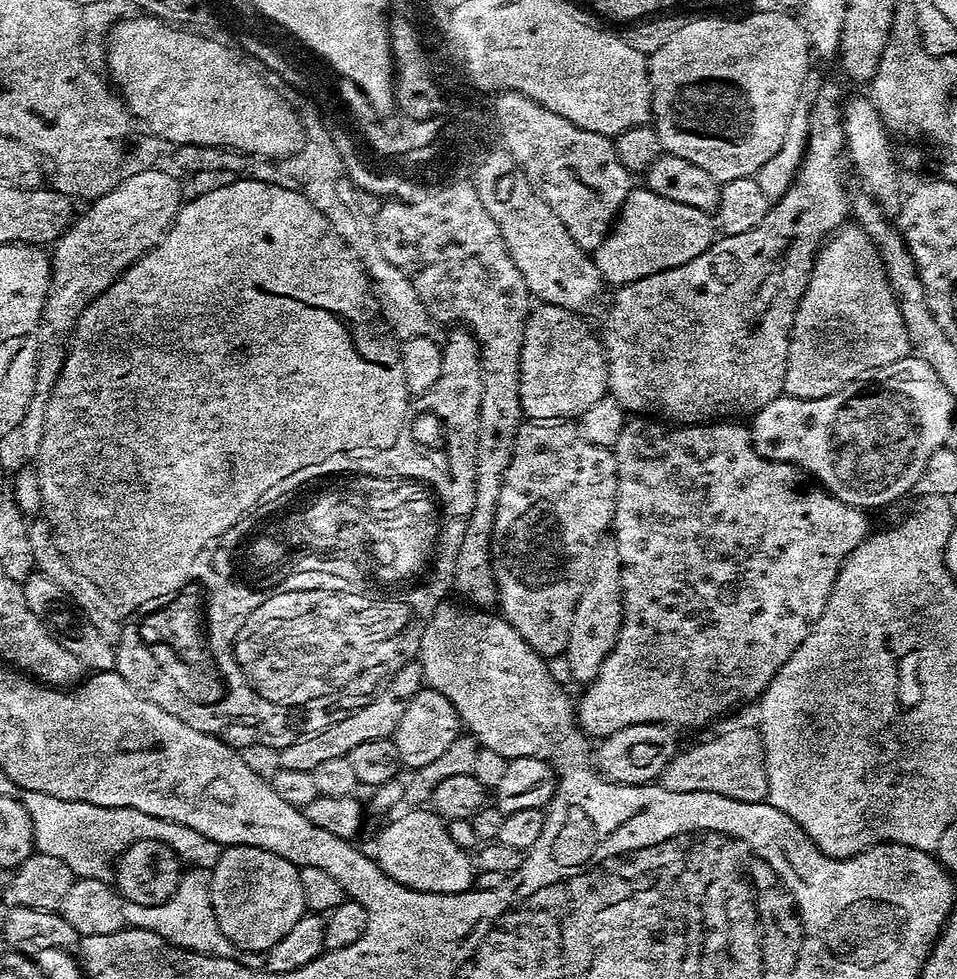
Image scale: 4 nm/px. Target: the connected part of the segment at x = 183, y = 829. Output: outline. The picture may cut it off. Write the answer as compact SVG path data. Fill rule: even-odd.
M21 791L18 799L32 823L35 851L54 854L54 858L63 858L66 866L70 866L70 870L80 878L94 876L98 880L108 880L112 861L140 841L162 841L170 846L183 863L190 863L198 868L190 871L187 869L181 875L175 894L164 904L138 906L125 903L125 925L150 930L175 948L205 952L208 956L218 958L237 959L238 950L232 945L230 938L222 934L222 926L218 926L218 918L214 918L213 900L210 898L211 869L218 862L221 845L190 827L168 819L154 818L134 807L103 808L81 800L54 798L45 792Z

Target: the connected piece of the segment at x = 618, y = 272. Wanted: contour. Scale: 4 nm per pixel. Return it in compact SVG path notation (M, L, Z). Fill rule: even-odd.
M643 186L633 187L626 202L620 208L611 232L594 253L596 271L612 283L612 286L629 284L638 278L670 270L698 258L714 239L714 220L694 206L682 206L682 202L670 202Z

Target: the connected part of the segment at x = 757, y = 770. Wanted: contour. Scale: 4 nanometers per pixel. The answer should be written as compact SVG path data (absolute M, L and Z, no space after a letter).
M732 728L713 740L704 740L693 748L677 751L676 757L664 768L659 783L678 794L709 792L738 802L762 804L768 799L768 771L764 743L759 731L752 728Z

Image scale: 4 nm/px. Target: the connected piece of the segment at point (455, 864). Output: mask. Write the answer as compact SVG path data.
M410 808L384 829L374 856L377 864L400 885L426 893L462 893L475 883L469 853L450 837L443 817L428 808Z

